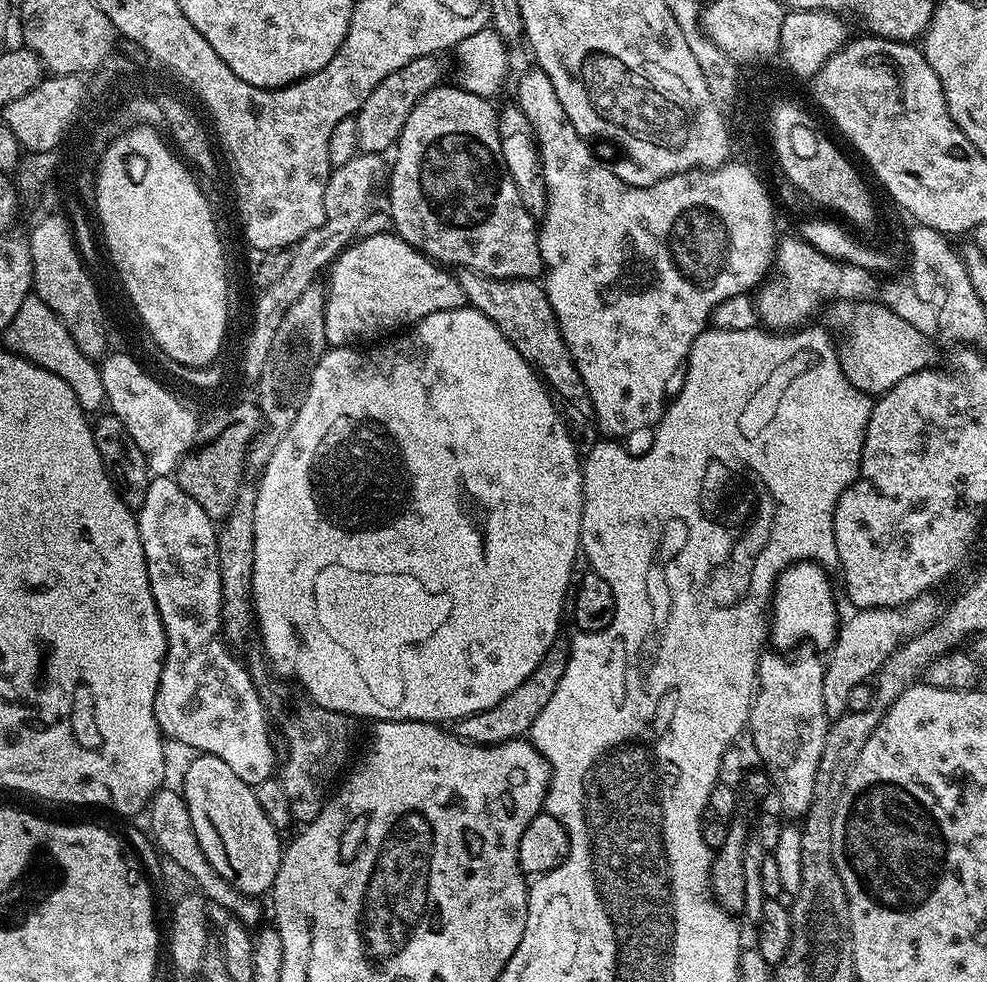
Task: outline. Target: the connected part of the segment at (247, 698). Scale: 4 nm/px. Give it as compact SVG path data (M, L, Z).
M153 475L149 479L146 502L142 502L136 525L146 554L154 606L158 606L158 618L162 618L162 630L166 634L164 665L154 698L154 716L161 733L169 741L177 740L188 748L196 748L192 750L197 753L222 758L222 762L226 762L226 766L230 766L242 782L255 786L273 779L278 768L278 756L276 760L268 738L270 717L247 667L232 657L233 649L223 640L220 630L222 574L218 570L217 525L171 475Z

